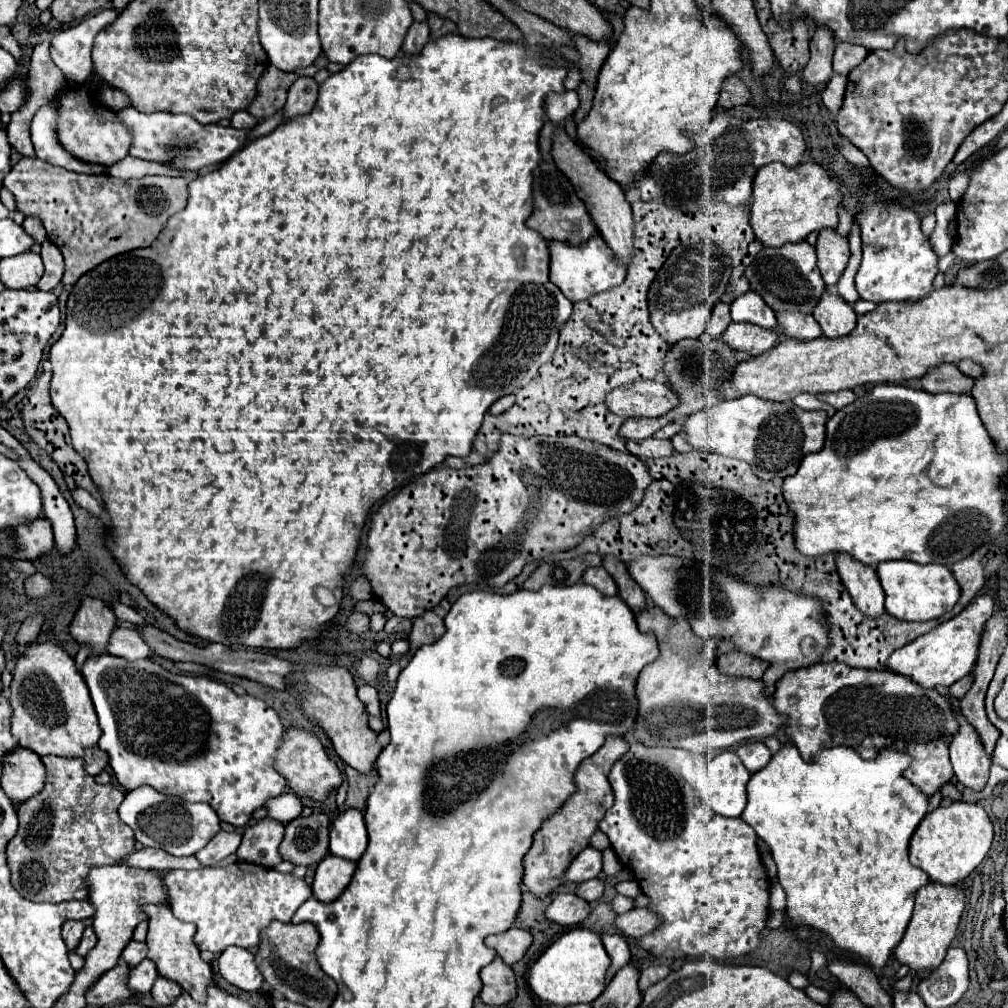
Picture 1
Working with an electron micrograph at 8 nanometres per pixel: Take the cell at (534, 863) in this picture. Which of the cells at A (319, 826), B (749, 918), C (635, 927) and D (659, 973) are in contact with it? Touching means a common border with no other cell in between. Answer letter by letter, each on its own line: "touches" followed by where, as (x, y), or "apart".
A: apart
B: touches (610, 784)
C: apart
D: apart

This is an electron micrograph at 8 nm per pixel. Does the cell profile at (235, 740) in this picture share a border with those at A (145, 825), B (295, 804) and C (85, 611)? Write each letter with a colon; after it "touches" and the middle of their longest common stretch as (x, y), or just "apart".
A: touches (178, 797)
B: touches (273, 797)
C: touches (99, 655)

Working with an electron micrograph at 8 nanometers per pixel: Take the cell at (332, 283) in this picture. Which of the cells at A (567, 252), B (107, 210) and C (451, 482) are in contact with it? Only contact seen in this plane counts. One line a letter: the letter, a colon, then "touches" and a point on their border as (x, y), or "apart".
A: touches (550, 278)
B: touches (139, 247)
C: touches (419, 475)

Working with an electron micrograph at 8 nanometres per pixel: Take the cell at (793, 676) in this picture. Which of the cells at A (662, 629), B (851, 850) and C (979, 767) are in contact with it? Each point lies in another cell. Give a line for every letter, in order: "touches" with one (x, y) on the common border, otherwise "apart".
A: touches (779, 712)
B: touches (906, 769)
C: touches (953, 733)

